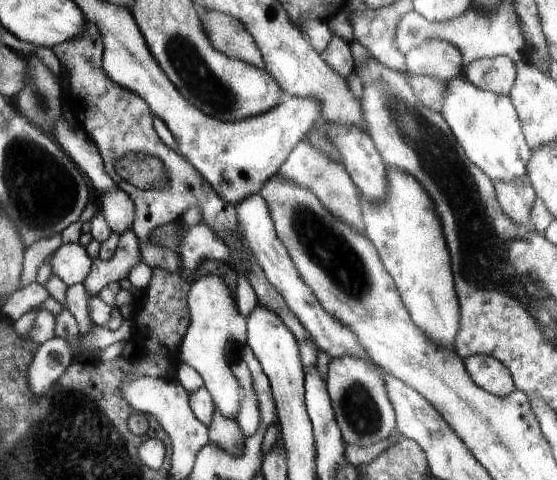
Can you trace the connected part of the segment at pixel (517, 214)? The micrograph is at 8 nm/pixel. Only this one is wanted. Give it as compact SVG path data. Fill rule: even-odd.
M524 175L513 181L496 181L493 182L493 186L505 213L514 222L534 230L533 224L530 223L530 213L536 200L536 191L529 178Z

